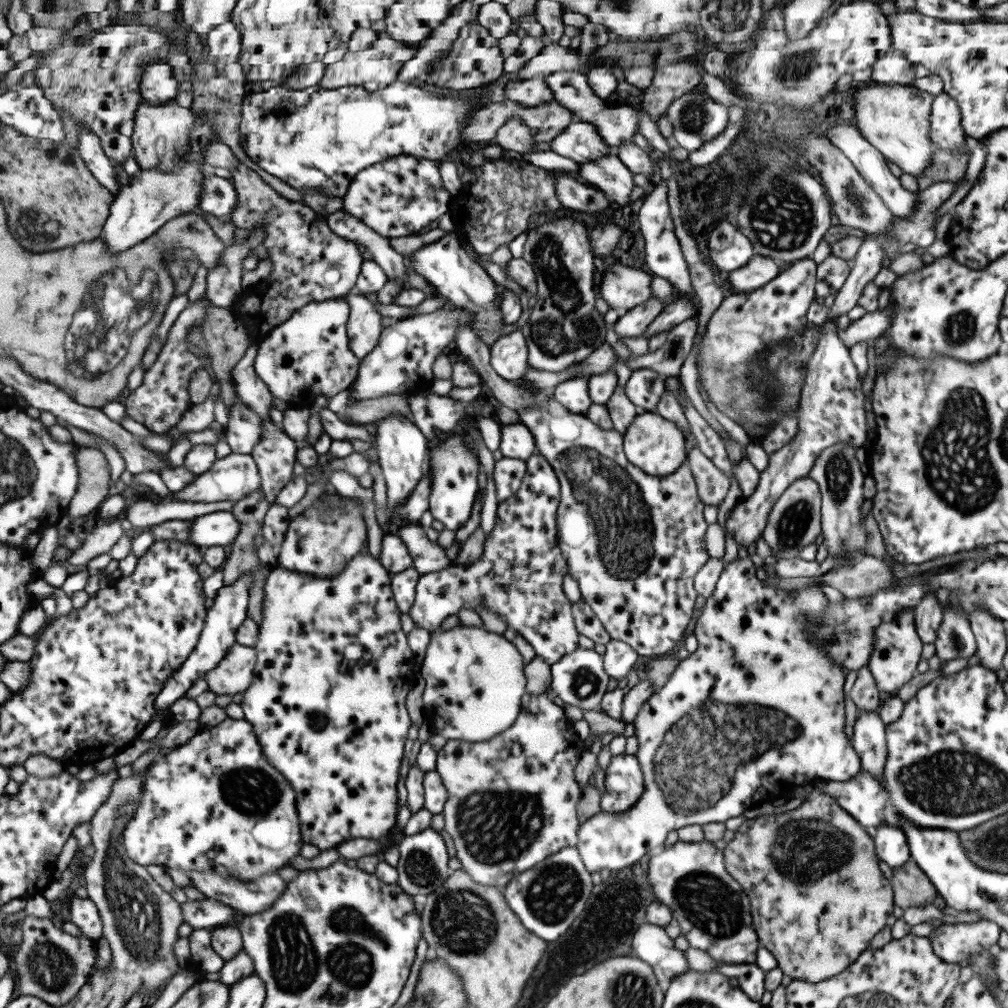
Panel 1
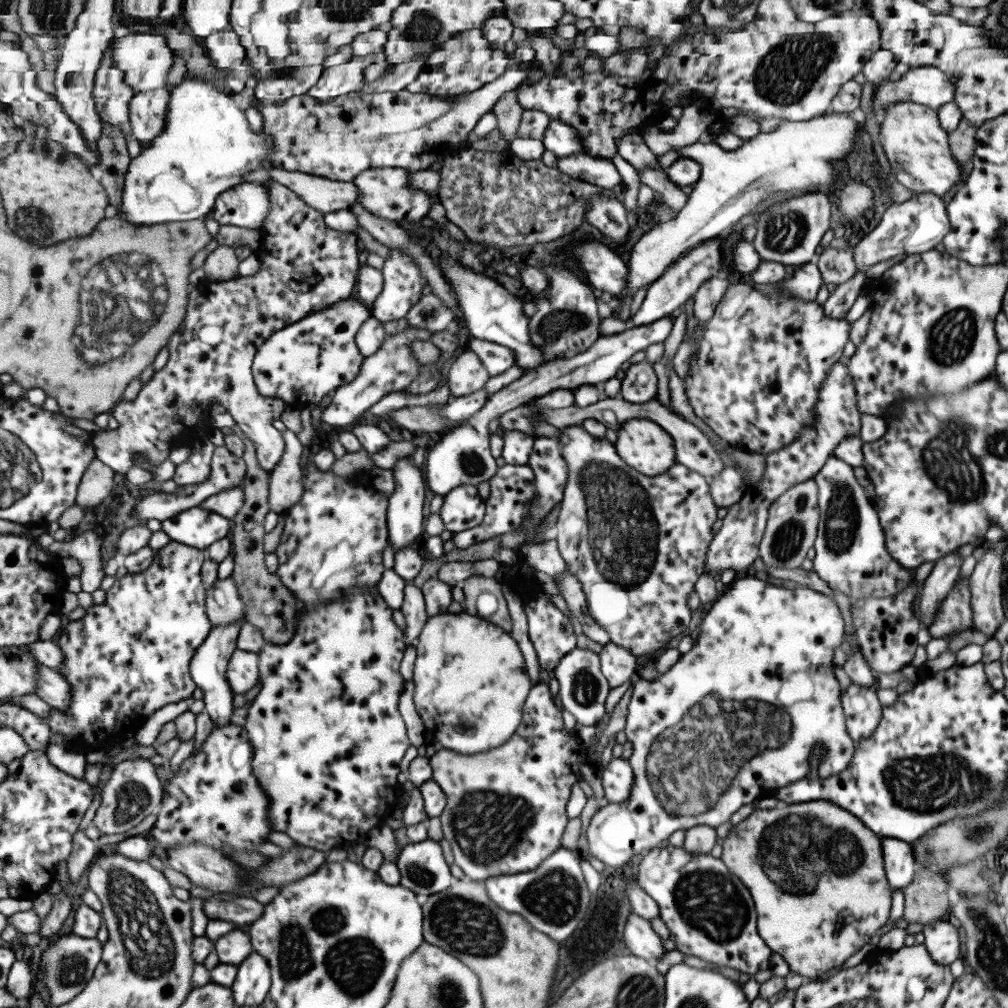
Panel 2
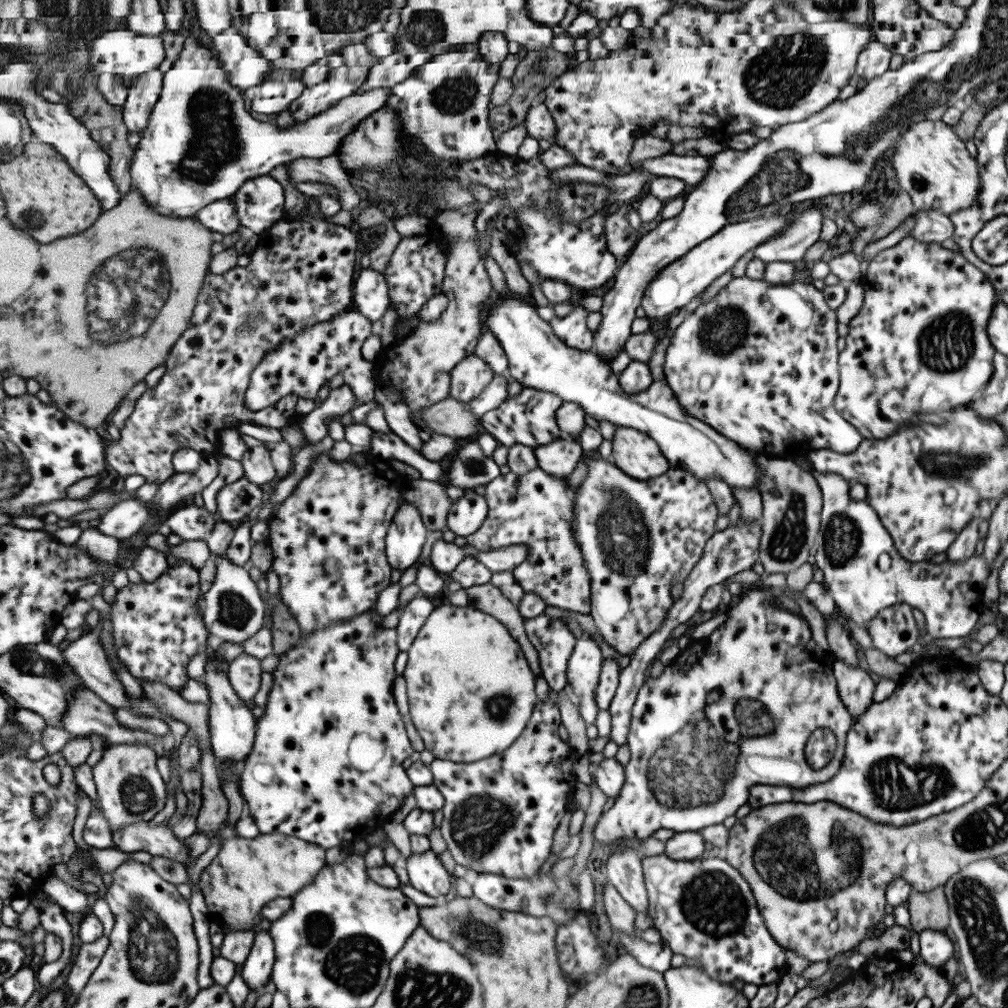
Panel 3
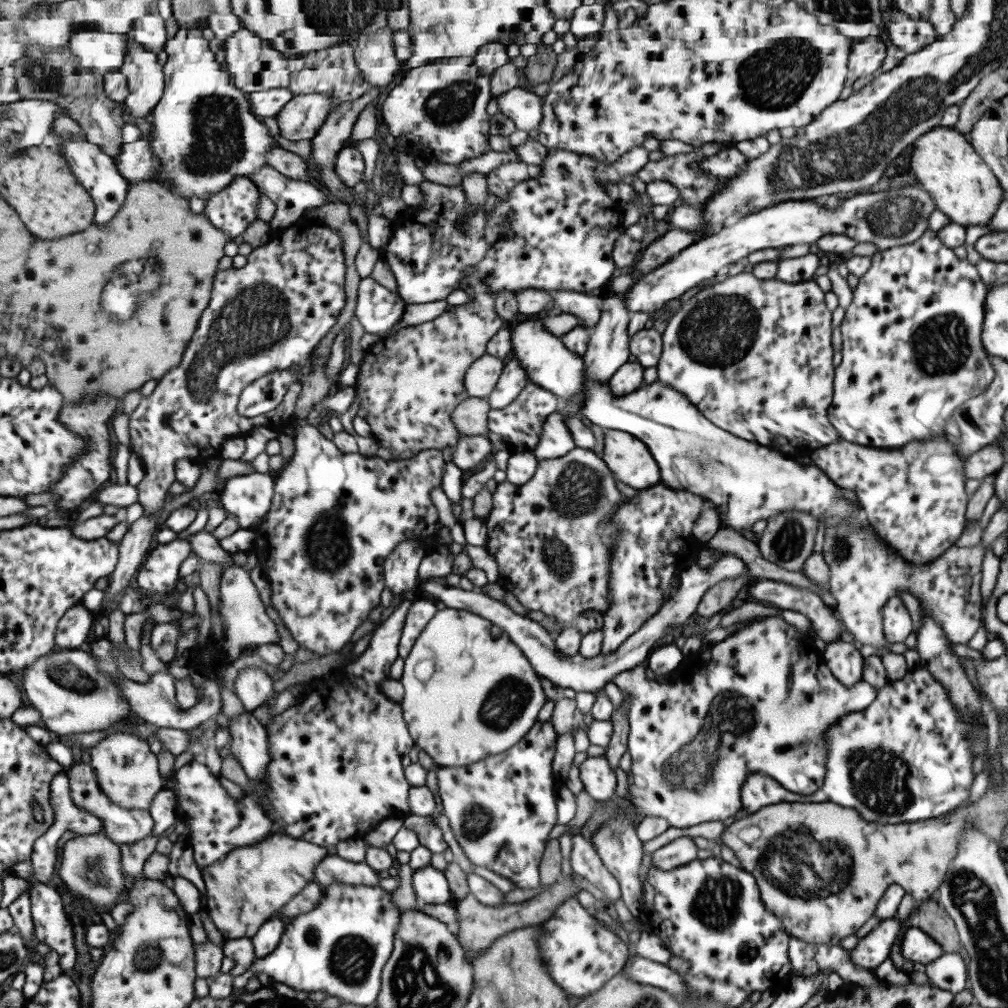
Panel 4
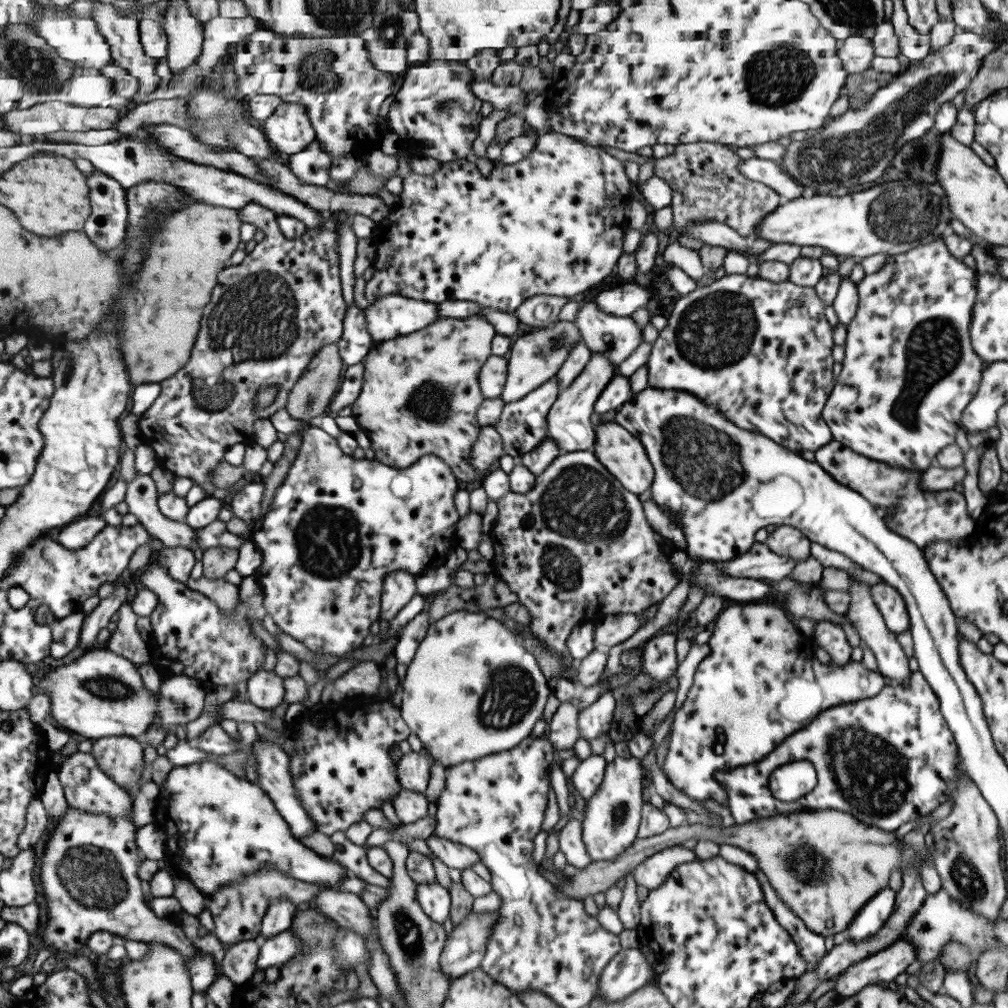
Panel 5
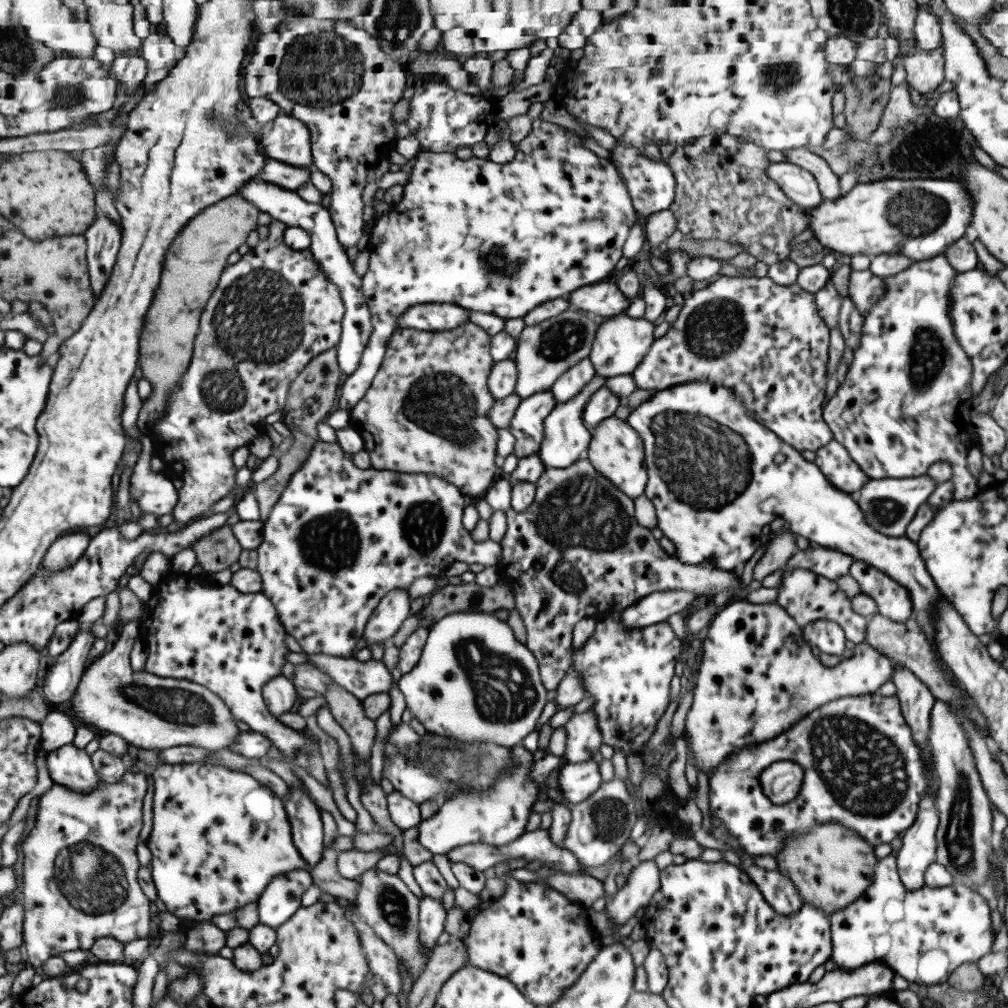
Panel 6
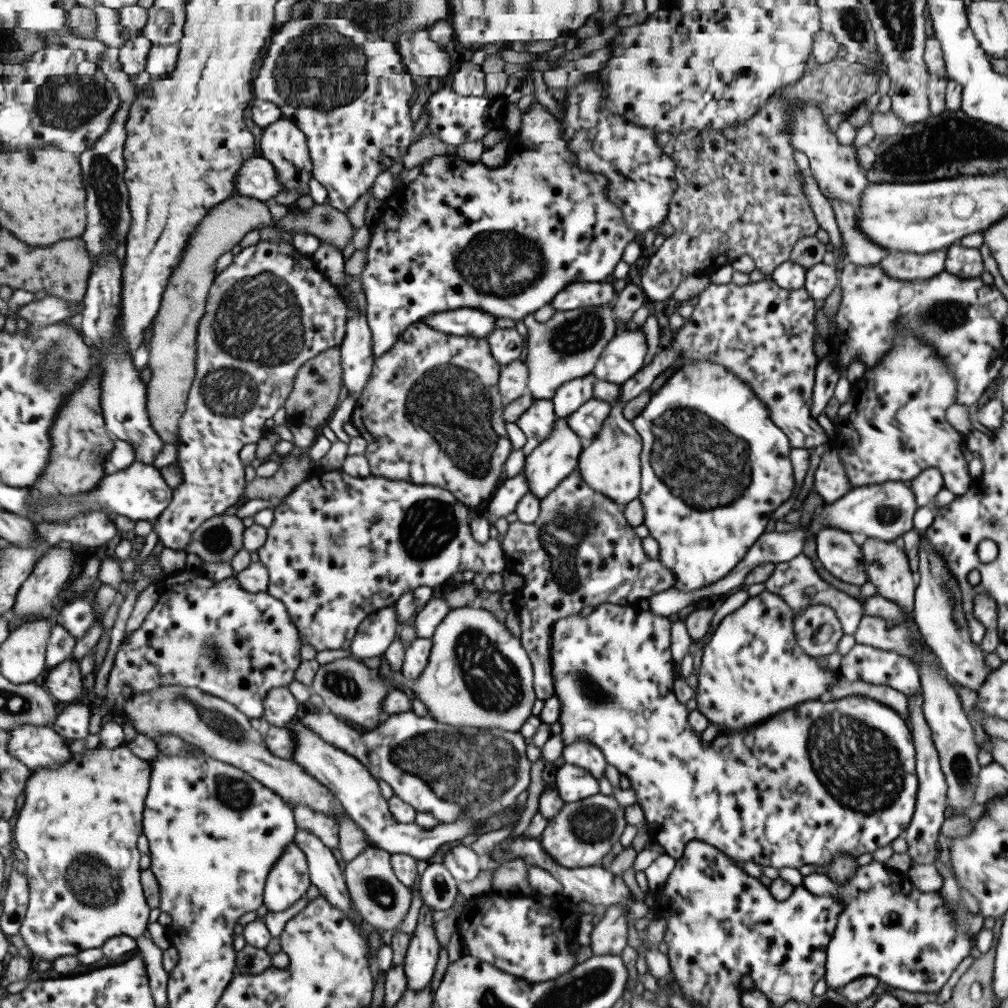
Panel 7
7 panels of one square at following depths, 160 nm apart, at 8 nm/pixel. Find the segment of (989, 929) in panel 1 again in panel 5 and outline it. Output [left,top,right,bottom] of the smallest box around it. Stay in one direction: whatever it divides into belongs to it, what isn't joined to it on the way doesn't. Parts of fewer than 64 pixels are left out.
[828,940,915,998]

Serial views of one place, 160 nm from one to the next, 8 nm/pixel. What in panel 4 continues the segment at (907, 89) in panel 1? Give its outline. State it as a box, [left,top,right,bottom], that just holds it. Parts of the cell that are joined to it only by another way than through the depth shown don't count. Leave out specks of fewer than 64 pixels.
[907,126,1002,226]

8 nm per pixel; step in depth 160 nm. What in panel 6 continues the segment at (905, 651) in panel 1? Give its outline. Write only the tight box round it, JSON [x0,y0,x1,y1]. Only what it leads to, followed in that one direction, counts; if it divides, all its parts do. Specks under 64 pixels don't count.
[848,560,912,622]

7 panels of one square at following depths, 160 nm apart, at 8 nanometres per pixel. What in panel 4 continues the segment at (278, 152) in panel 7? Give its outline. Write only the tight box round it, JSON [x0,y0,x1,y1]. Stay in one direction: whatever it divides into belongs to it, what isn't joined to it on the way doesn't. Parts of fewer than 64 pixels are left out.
[275,93,333,141]

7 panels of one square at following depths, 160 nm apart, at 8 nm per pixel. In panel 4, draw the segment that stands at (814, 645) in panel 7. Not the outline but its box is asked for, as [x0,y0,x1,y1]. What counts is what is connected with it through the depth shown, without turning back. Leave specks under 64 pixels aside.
[822,636,863,688]

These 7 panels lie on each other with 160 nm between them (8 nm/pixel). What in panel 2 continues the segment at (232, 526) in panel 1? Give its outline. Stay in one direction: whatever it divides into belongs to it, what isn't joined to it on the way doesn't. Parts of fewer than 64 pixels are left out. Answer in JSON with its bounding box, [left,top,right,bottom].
[162,506,232,550]

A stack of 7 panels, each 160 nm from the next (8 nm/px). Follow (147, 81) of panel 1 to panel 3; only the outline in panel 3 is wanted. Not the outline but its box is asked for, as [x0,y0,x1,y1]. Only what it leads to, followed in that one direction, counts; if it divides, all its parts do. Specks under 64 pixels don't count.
[92,28,165,86]

